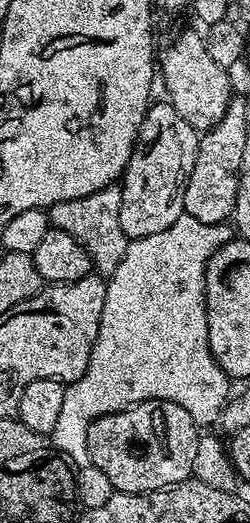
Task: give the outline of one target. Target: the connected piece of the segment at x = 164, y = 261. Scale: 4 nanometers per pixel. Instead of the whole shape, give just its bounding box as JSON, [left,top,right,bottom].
[51,214,231,469]

